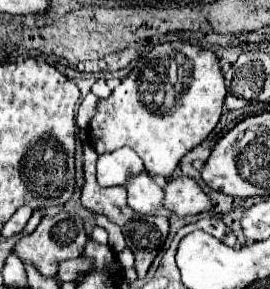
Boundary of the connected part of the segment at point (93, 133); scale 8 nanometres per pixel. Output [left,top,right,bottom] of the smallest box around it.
[88,43,226,177]

